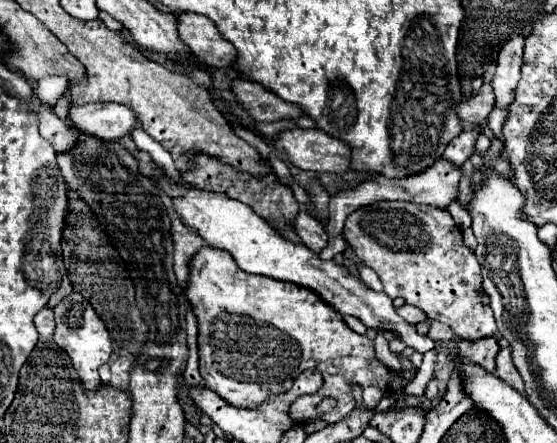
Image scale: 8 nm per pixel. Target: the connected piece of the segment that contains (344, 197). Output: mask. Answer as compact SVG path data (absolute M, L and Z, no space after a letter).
M439 159L435 161L431 167L427 167L421 173L415 173L411 177L403 177L403 179L387 179L385 175L375 175L373 179L361 181L355 187L343 187L339 193L335 193L329 201L329 223L327 223L327 233L329 233L329 245L319 253L323 261L333 259L337 253L341 253L345 249L345 239L341 239L341 231L343 231L343 221L349 213L353 213L355 209L369 205L369 203L377 203L377 201L411 201L411 203L421 203L421 205L441 205L447 207L453 199L455 199L455 191L461 179L461 169L455 165L449 165L449 161Z

